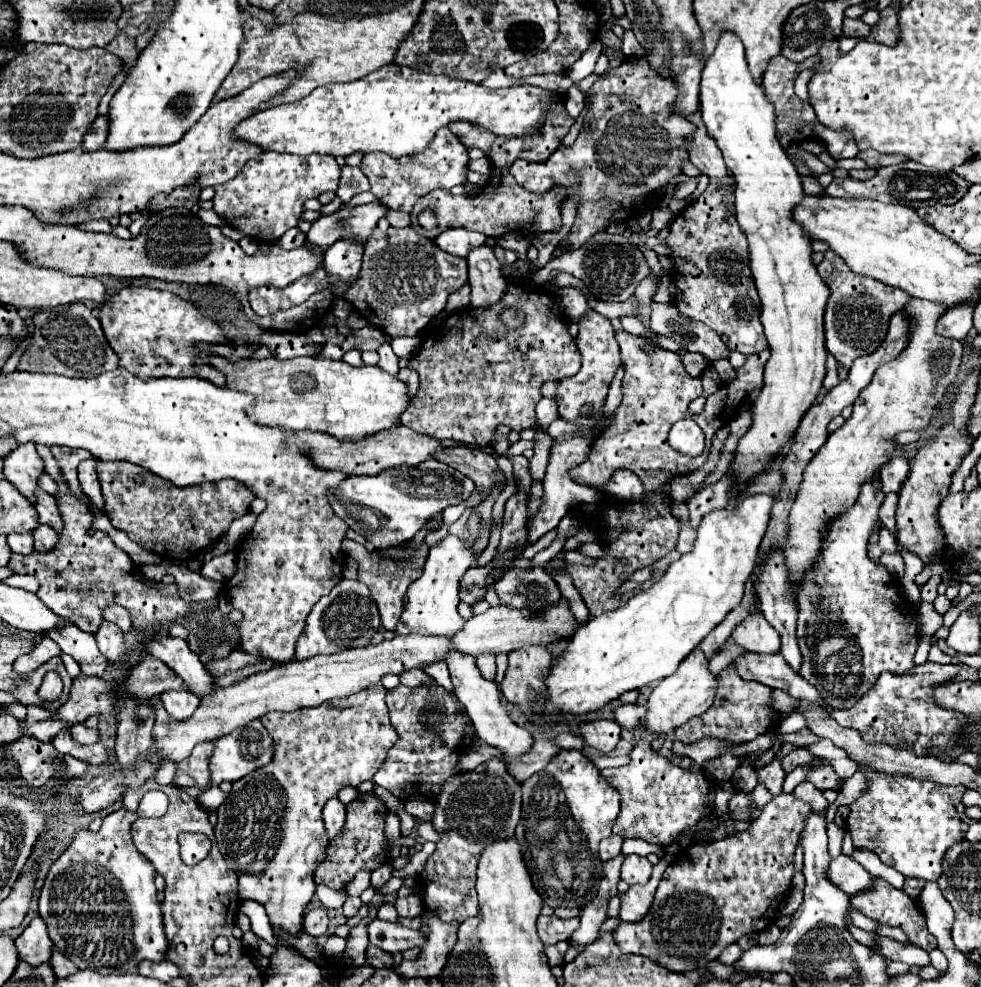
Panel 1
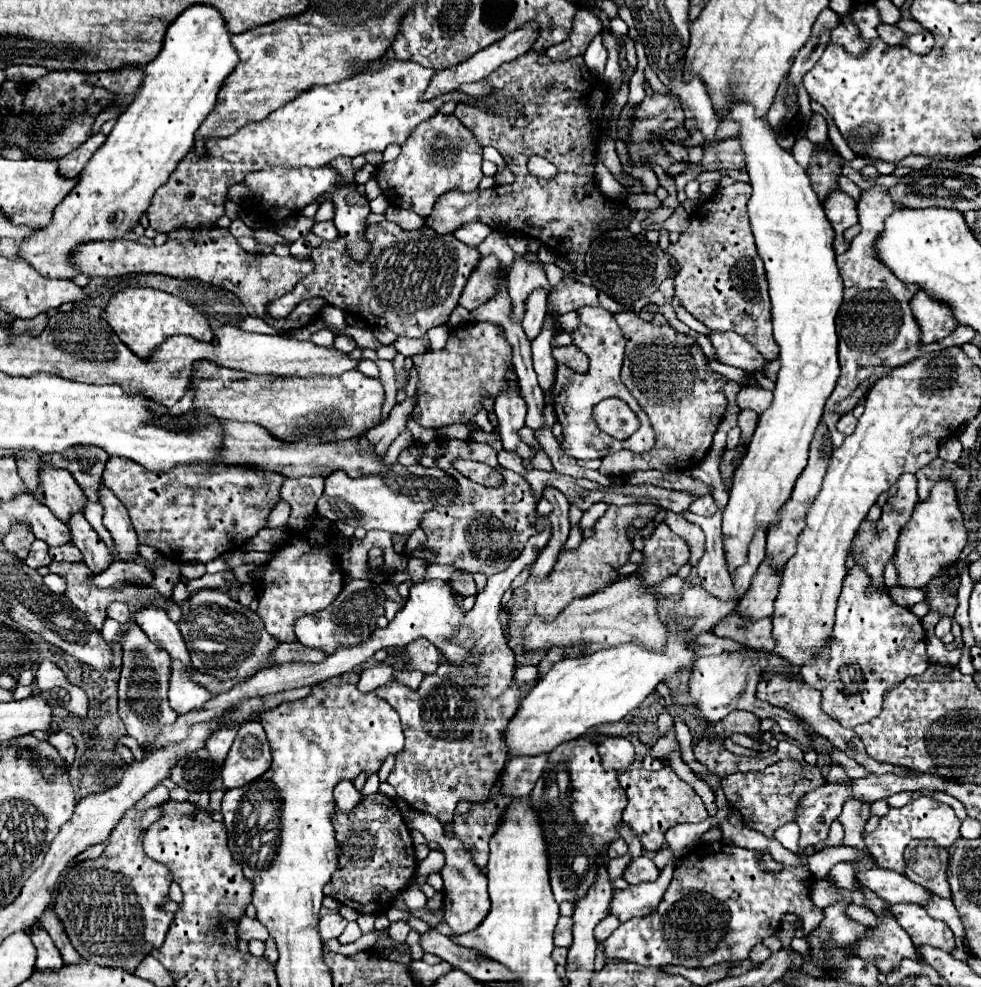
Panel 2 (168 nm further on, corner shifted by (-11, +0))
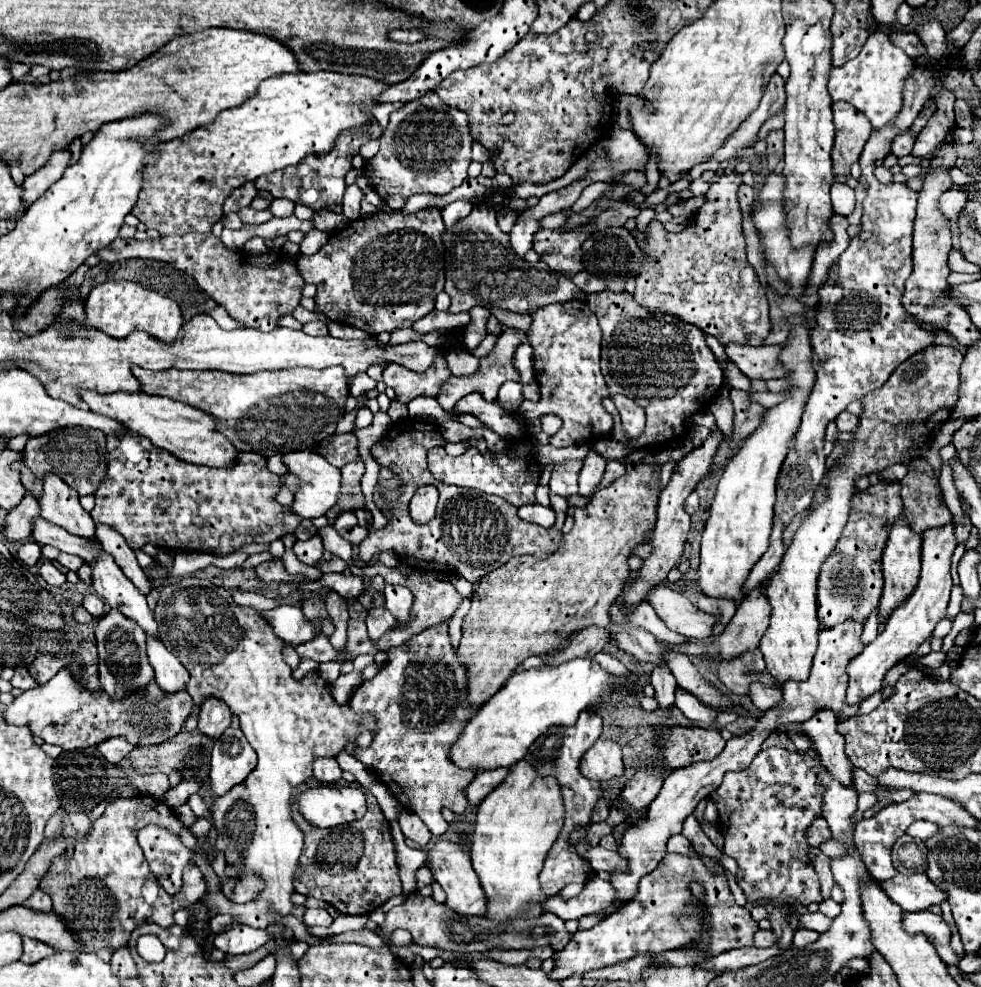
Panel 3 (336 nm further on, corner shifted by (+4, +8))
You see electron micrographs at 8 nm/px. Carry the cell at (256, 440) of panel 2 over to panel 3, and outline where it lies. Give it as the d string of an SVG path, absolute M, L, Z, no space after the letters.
M83 389L81 399L89 405L89 409L93 413L121 421L129 431L145 435L155 447L173 453L181 461L227 469L233 465L233 461L239 455L239 451L221 433L217 433L213 429L215 421L211 415L203 413L201 409L173 401L169 397L153 397L153 395L147 395L141 391L137 391L137 393L117 391L117 393L101 395L101 393L91 393L91 391Z

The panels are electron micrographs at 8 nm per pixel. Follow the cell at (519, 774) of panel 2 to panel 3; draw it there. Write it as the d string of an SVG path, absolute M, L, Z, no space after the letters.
M491 769L491 771L477 773L475 779L465 789L467 801L471 805L479 805L507 777L507 773L509 773L509 769Z

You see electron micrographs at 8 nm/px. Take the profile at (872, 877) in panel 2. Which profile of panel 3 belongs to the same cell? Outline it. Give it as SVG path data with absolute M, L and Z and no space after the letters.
M897 873L889 881L879 881L879 885L897 905L901 905L903 911L929 909L931 905L939 905L947 899L947 893L931 883L929 877L923 873Z

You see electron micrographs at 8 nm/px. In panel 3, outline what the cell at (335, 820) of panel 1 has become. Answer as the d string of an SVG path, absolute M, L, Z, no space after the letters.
M317 759L313 763L313 775L317 779L321 779L321 783L331 785L337 779L341 779L341 769L339 769L339 765L337 765L335 759Z

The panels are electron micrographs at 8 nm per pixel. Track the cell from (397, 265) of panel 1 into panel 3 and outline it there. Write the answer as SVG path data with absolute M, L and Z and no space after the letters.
M435 207L409 215L403 211L379 211L371 217L351 221L347 229L331 235L327 245L323 245L319 253L309 257L299 255L297 267L301 269L301 277L305 279L305 283L317 287L315 313L323 313L335 323L357 327L371 337L379 335L381 331L411 327L417 319L423 319L435 309L435 297L443 291L443 231L445 225L441 219L441 211Z

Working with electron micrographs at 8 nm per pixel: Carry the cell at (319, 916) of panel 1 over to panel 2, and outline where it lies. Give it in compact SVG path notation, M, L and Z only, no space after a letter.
M330 911L330 913L326 913L324 917L320 917L318 931L320 931L322 941L328 941L328 939L338 937L338 935L344 931L346 923L348 923L348 921L346 921L340 913L336 913L336 911Z

